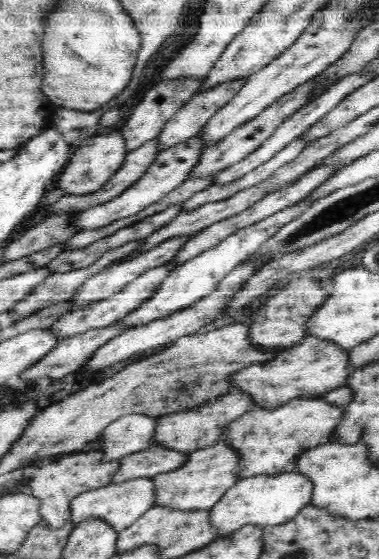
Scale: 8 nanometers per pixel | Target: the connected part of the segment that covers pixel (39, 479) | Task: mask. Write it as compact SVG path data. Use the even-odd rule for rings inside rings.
M78 452L72 453L72 456L60 458L60 462L58 460L54 460L54 462L50 462L50 460L38 462L36 470L34 470L34 476L30 480L30 488L32 488L32 494L40 499L39 511L43 524L57 529L70 522L69 502L72 502L72 499L77 494L110 484L112 474L119 466L119 461L84 464L84 462L78 460Z

